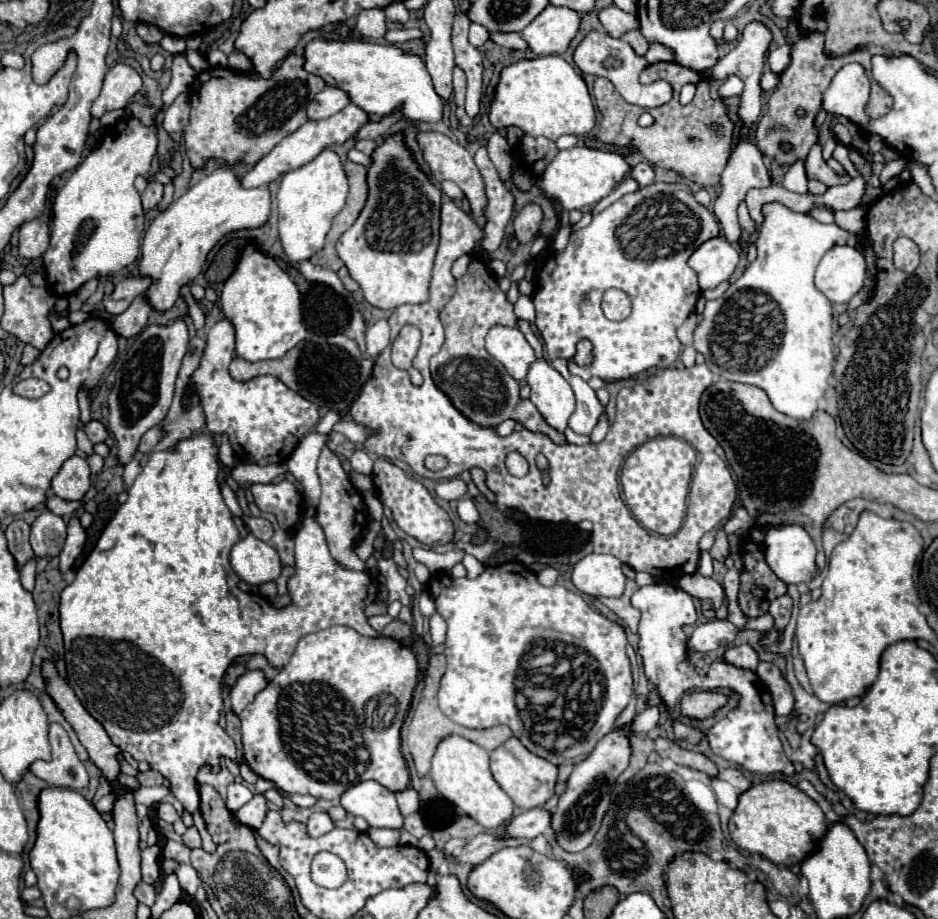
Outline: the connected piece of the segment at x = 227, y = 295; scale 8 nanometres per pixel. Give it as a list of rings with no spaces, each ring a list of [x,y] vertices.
[[[247,247],[243,251],[235,273],[223,283],[221,309],[235,327],[237,357],[251,363],[281,359],[307,337],[297,285],[275,263],[275,259],[259,253],[255,247]]]

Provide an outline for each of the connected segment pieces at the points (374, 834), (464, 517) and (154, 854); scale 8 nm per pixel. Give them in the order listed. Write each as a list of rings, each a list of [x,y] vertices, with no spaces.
[[[369,829],[369,837],[377,847],[399,845],[399,831],[393,831],[393,829]]]
[[[463,497],[463,499],[459,501],[457,513],[459,513],[461,521],[465,521],[465,523],[477,523],[477,521],[479,521],[479,513],[477,513],[477,509],[475,509],[475,505],[473,505],[471,499],[465,499],[465,497]]]
[[[147,847],[141,851],[141,873],[145,883],[157,883],[161,877],[161,867],[159,867],[159,847]]]

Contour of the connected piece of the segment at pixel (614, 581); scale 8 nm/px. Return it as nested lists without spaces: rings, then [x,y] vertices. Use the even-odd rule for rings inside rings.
[[[591,553],[573,569],[575,587],[591,597],[621,597],[627,577],[621,571],[621,561],[613,555]]]

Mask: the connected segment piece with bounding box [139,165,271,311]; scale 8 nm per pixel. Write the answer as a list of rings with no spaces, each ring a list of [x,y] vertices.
[[[217,167],[187,193],[161,211],[149,225],[141,243],[141,275],[153,277],[153,285],[145,291],[153,309],[167,311],[175,305],[183,285],[191,283],[205,267],[209,251],[229,233],[257,229],[269,221],[271,193],[269,187],[245,189],[241,177],[231,167]]]

